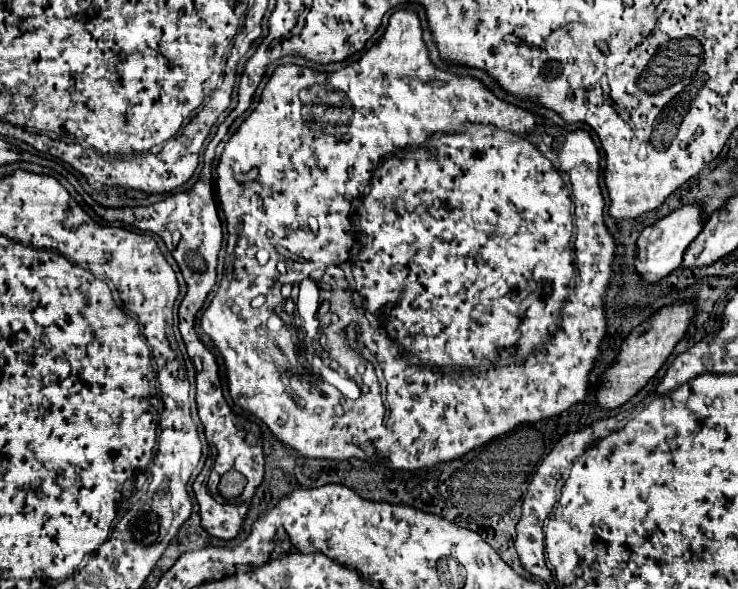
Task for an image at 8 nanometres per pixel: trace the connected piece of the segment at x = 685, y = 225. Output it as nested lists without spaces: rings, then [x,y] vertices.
[[[684,205],[674,213],[662,217],[660,221],[656,221],[654,225],[646,227],[636,241],[636,263],[634,263],[634,269],[642,279],[642,283],[654,285],[660,279],[668,277],[672,271],[676,271],[682,263],[686,247],[690,245],[690,241],[694,241],[694,237],[702,231],[702,227],[704,227],[702,209],[698,205]]]

